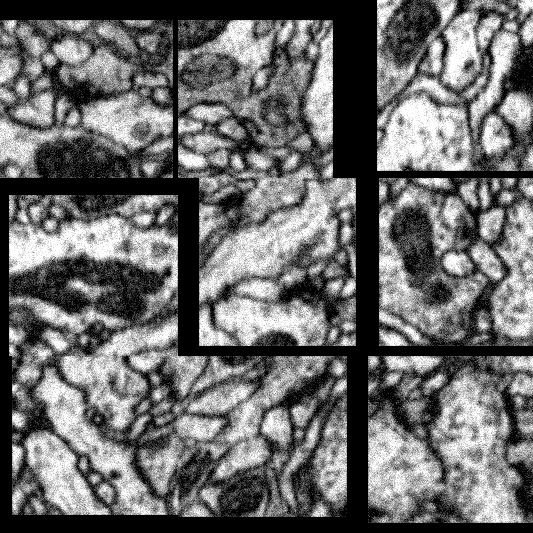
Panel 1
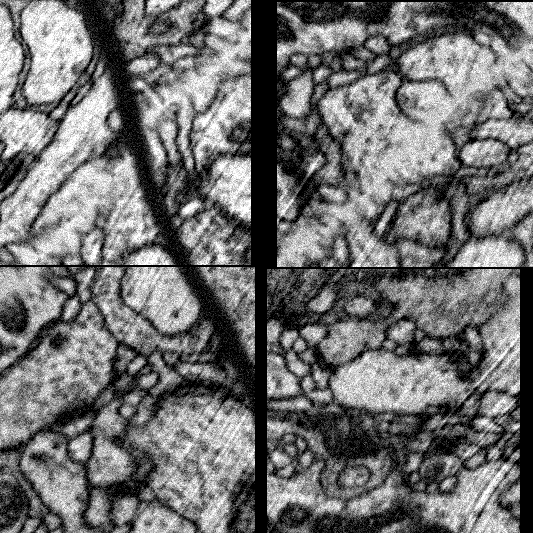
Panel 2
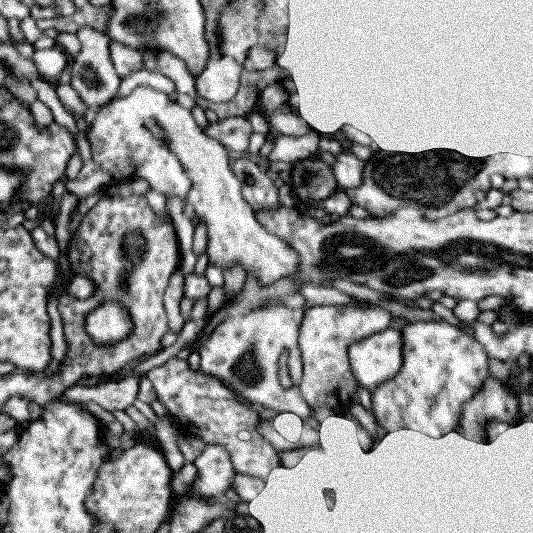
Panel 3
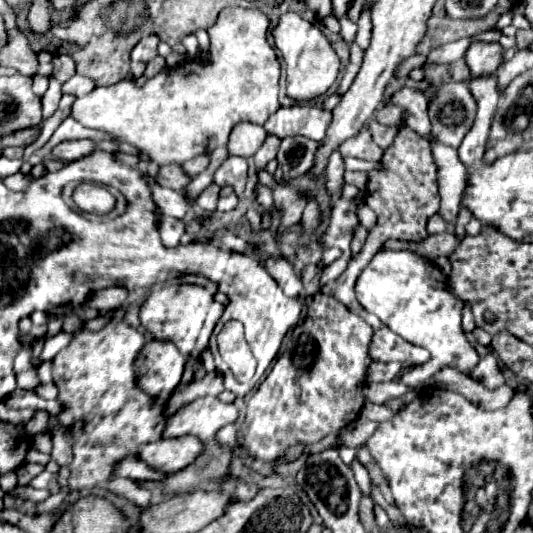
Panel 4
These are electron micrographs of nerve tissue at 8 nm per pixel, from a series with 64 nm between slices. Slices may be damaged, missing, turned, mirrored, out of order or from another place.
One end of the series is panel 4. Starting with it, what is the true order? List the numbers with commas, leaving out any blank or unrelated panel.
4, 2, 3, 1

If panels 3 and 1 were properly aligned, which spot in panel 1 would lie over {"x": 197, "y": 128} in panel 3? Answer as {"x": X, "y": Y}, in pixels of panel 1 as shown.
{"x": 303, "y": 157}

